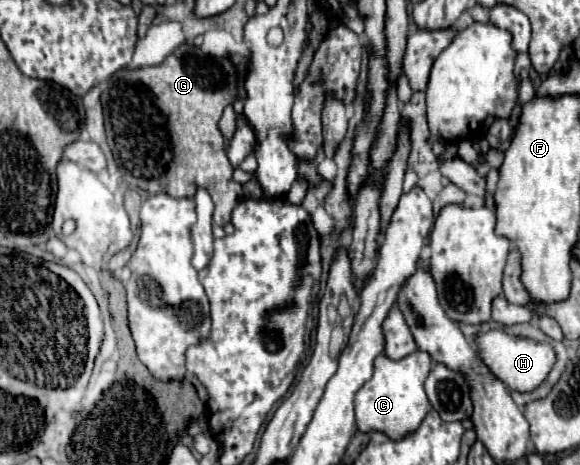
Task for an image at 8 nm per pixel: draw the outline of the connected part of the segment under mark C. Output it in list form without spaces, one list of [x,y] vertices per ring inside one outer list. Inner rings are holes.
[[[415,351],[399,361],[379,355],[373,365],[373,377],[355,393],[355,425],[361,433],[383,431],[389,439],[403,439],[419,427],[431,409],[423,383],[431,371],[431,359],[423,351]]]

